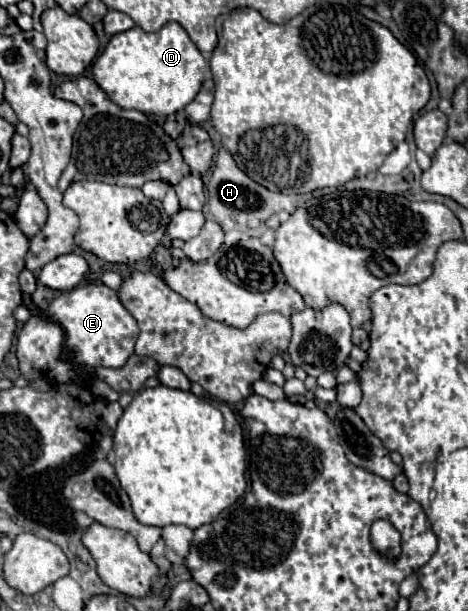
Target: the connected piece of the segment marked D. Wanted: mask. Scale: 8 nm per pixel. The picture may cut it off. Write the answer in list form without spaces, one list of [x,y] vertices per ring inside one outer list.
[[[167,23],[157,33],[145,33],[141,27],[133,27],[129,31],[113,35],[103,53],[95,59],[91,71],[95,83],[107,93],[111,101],[115,101],[115,105],[123,109],[137,109],[149,115],[171,115],[195,99],[205,77],[205,65],[207,63],[203,55],[189,39],[185,29],[179,23]]]

